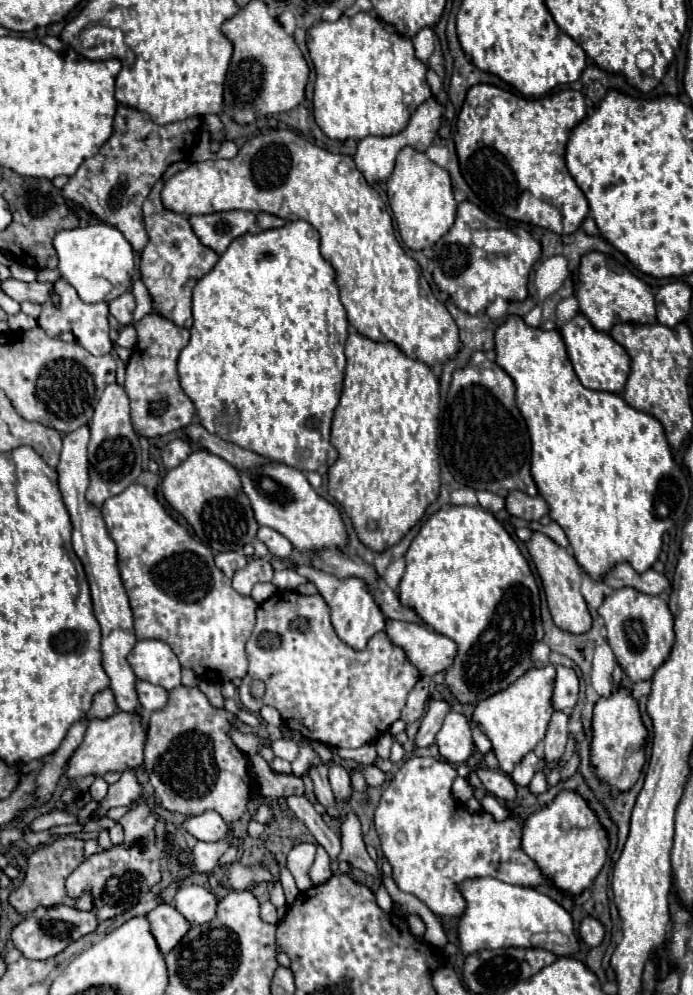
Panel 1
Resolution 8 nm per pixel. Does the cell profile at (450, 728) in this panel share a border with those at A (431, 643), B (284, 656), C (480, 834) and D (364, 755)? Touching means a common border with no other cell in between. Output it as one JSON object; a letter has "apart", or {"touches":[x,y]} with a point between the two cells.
{"A":"apart","B":"apart","C":{"touches":[448,762]},"D":"apart"}

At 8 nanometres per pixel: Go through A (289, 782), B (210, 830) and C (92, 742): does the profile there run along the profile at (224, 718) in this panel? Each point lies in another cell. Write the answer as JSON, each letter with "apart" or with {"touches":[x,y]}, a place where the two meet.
{"A":{"touches":[251,773]},"B":{"touches":[213,810]},"C":{"touches":[144,741]}}

